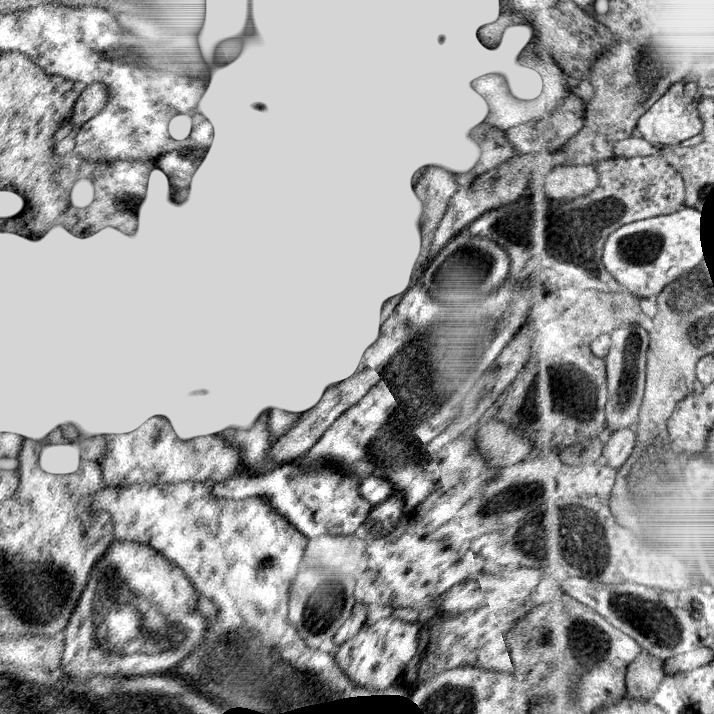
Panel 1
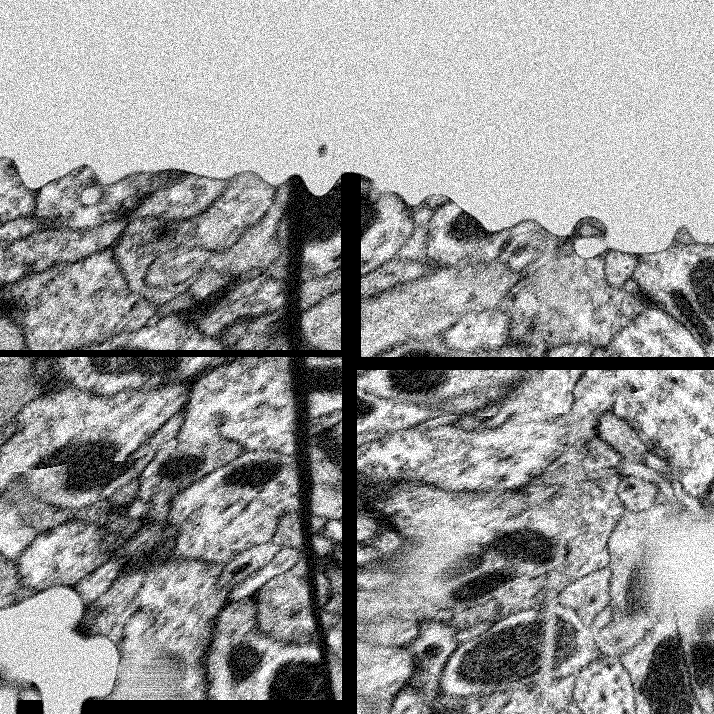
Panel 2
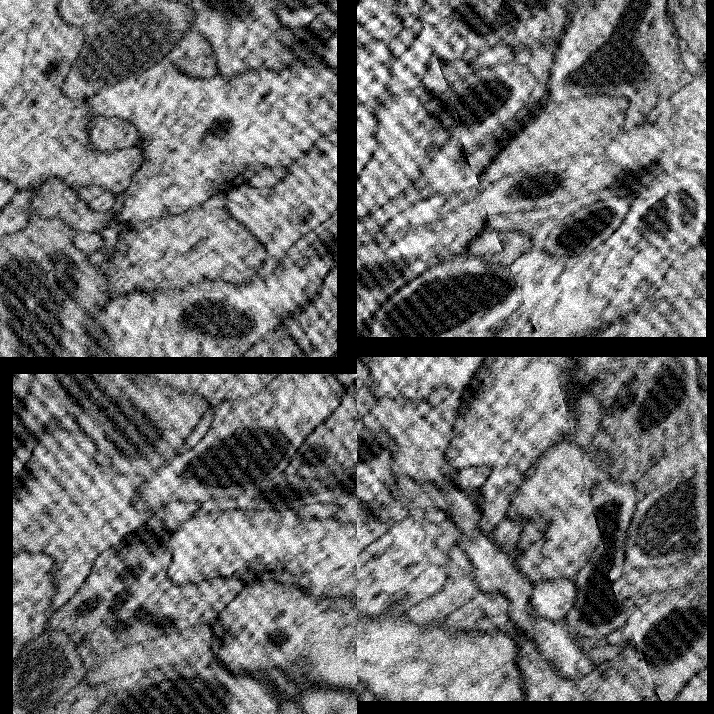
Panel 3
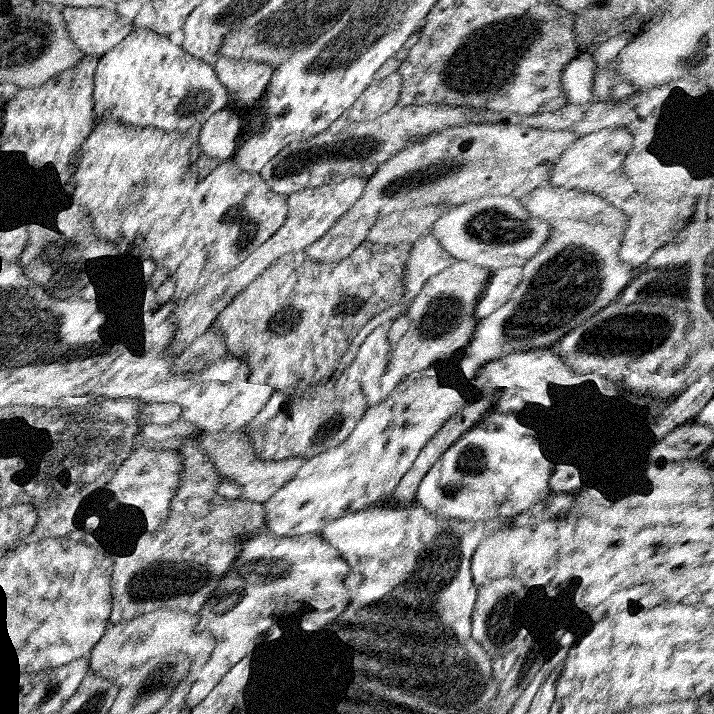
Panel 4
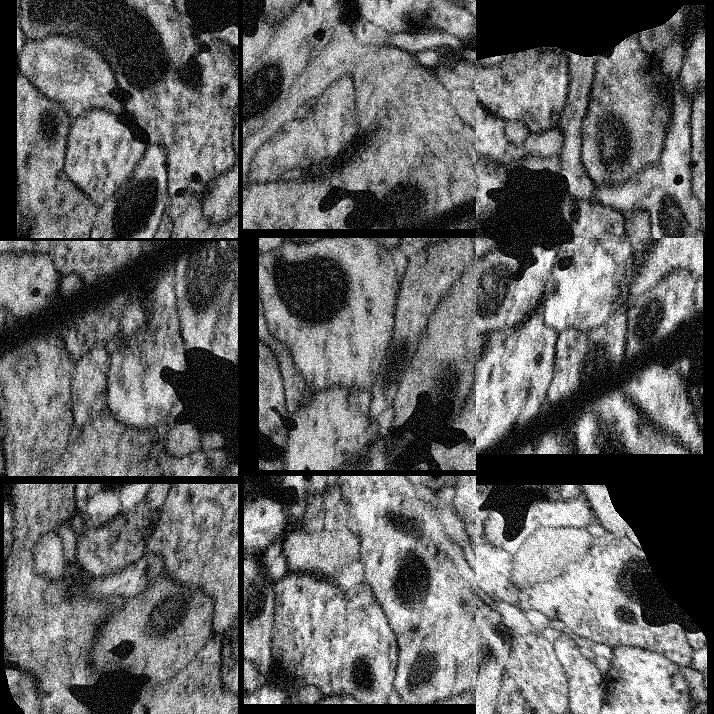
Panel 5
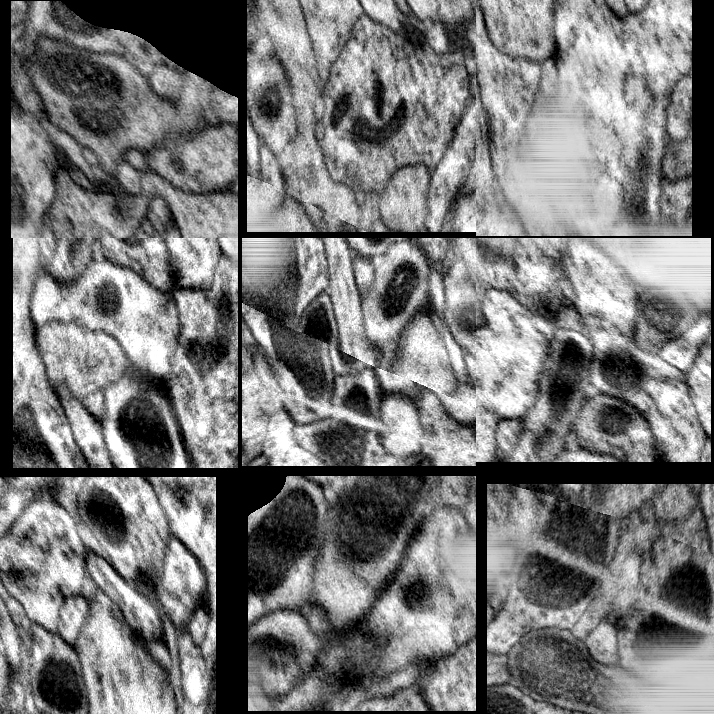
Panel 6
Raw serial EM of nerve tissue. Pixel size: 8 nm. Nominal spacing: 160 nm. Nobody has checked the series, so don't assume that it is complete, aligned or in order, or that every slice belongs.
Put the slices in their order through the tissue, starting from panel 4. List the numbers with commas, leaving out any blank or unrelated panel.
4, 1, 6, 3, 2, 5

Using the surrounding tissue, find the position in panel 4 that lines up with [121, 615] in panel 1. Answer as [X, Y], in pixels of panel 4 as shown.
[271, 604]

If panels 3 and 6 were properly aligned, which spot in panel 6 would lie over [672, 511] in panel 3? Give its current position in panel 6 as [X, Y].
[588, 520]

